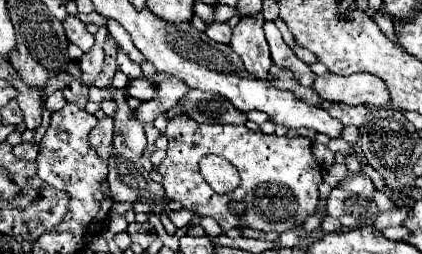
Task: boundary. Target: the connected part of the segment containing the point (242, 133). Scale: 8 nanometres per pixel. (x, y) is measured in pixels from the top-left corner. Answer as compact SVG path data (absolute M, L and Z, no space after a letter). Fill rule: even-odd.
M175 115L169 125L167 125L167 155L161 161L161 165L157 167L157 171L163 175L163 187L165 187L165 195L173 201L179 201L181 207L195 211L201 217L213 217L223 231L229 231L233 227L251 227L251 229L259 229L259 231L289 231L295 225L303 225L305 219L309 215L313 215L317 211L317 201L319 201L319 189L317 185L323 181L321 175L321 165L315 161L313 153L311 153L311 139L307 137L277 137L273 135L265 135L261 131L251 131L245 125L201 125L185 115ZM205 155L221 155L225 157L237 171L241 177L241 183L235 191L229 193L215 193L205 179L199 173L199 161ZM231 201L243 201L247 205L247 211L243 215L235 215L231 213L229 205Z

